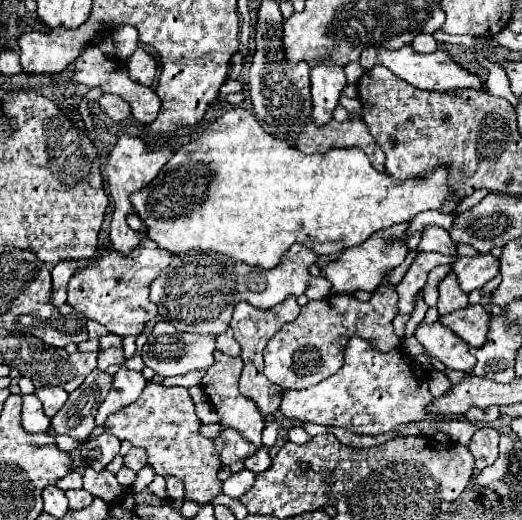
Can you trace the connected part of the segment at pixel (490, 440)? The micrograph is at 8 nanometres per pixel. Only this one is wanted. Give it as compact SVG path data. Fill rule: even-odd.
M480 427L468 445L476 459L476 469L484 469L498 459L498 431L494 427Z

